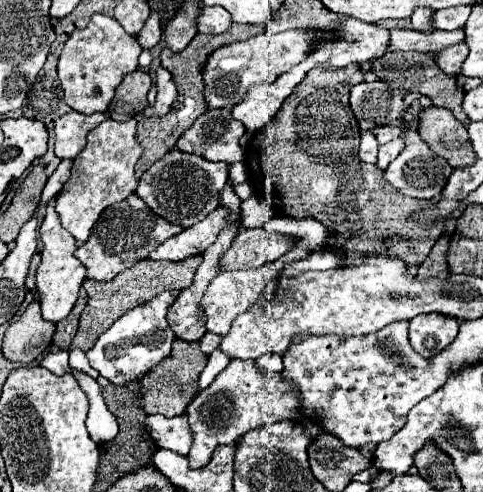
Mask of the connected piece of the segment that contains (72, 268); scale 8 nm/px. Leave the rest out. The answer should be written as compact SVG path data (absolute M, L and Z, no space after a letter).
M51 198L51 202L47 204L47 214L41 222L39 234L41 234L41 240L45 244L43 252L41 252L43 260L37 268L37 292L39 292L41 312L43 312L45 320L59 322L69 314L69 310L73 308L73 304L79 296L81 282L85 280L85 266L73 256L77 246L75 246L73 236L61 228L61 222L59 222L57 210L55 210L55 198Z

